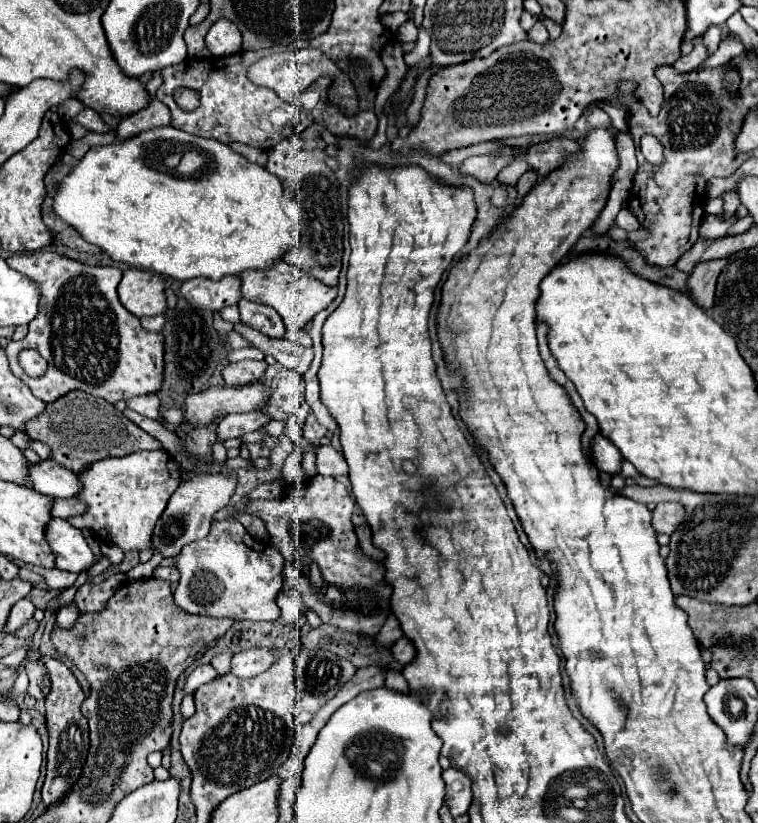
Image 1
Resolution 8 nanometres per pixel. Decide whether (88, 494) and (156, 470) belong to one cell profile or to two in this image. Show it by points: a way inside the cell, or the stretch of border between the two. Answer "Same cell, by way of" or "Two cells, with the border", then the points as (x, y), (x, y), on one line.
Same cell, by way of (120, 467)

